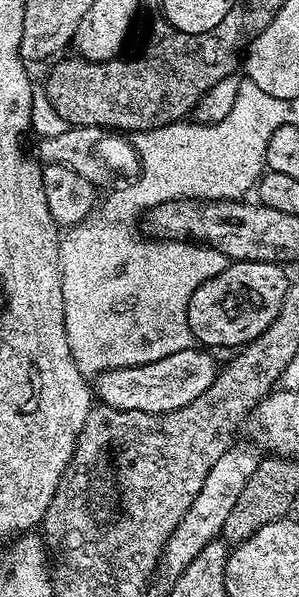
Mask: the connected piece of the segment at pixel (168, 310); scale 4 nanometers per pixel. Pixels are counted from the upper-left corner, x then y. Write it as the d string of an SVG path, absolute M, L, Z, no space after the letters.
M112 208L108 216L103 216L100 210L93 211L92 215L85 218L63 233L60 242L60 269L62 270L62 298L64 299L64 317L66 318L66 338L70 342L70 354L78 366L78 370L86 378L95 378L106 370L118 370L126 366L146 366L150 362L158 362L158 358L166 358L170 354L178 354L178 350L186 350L193 347L192 331L188 325L188 307L190 298L202 282L222 274L222 270L228 267L230 261L218 250L209 248L199 242L187 240L154 240L145 238L139 231L135 232L124 221L124 212L120 208Z

